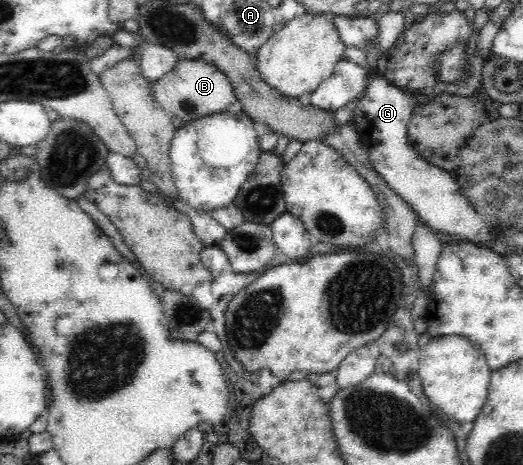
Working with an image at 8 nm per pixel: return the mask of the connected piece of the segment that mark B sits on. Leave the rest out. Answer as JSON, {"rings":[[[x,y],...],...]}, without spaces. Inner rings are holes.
{"rings":[[[201,60],[178,61],[174,69],[156,80],[150,80],[150,83],[152,95],[159,106],[170,117],[180,118],[184,123],[222,112],[238,102],[228,77],[215,65]]]}

